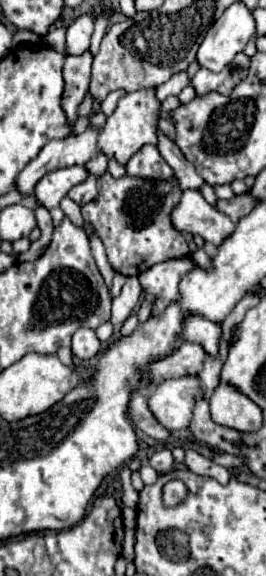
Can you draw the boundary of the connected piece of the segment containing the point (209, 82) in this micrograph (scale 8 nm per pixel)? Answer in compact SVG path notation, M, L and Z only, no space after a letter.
M240 52L222 72L212 72L212 70L200 68L194 74L194 78L190 80L190 84L196 90L196 96L204 96L208 92L218 92L222 96L228 96L232 92L232 88L240 80L246 78L248 66L250 66L250 60Z

